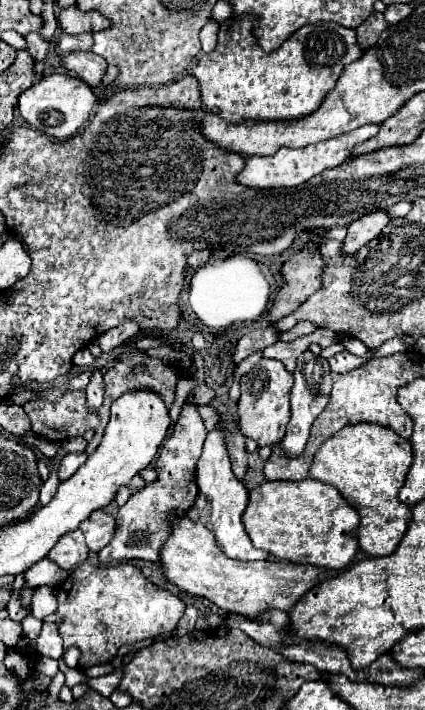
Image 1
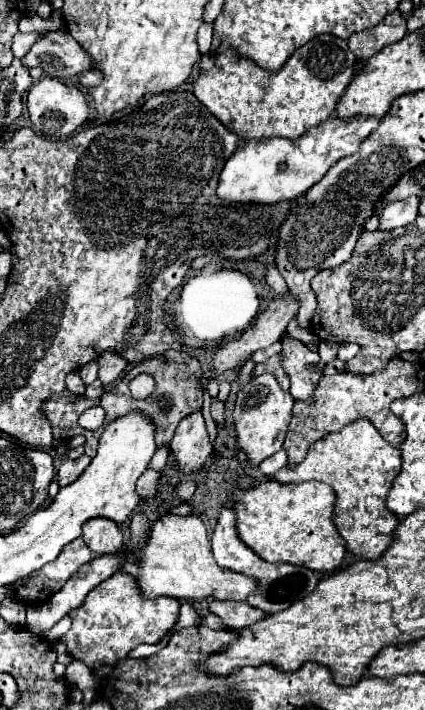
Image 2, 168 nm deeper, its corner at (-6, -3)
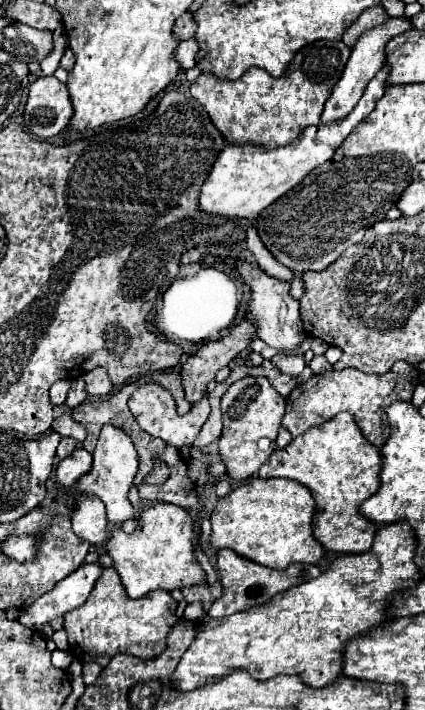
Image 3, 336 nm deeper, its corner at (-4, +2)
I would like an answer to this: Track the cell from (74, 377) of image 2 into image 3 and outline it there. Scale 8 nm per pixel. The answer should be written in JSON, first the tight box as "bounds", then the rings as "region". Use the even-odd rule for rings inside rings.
{"bounds":[50,380,70,404],"region":[[[58,380],[52,384],[50,388],[50,400],[52,404],[64,404],[66,396],[68,396],[68,390],[70,390],[70,380]]]}

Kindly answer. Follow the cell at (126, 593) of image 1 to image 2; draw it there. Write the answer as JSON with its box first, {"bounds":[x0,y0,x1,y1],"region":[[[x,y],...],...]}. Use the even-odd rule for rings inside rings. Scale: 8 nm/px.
{"bounds":[62,571,180,669],"region":[[[116,571],[88,593],[82,607],[70,613],[72,627],[64,633],[62,641],[68,647],[68,655],[86,663],[90,669],[114,665],[116,661],[126,659],[128,653],[142,643],[160,643],[166,631],[174,627],[178,609],[180,601],[172,597],[146,599],[128,573]]]}

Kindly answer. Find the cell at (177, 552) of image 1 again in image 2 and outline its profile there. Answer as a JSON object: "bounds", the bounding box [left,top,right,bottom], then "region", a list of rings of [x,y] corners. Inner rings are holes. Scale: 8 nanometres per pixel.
{"bounds":[136,513,256,601],"region":[[[166,513],[156,523],[152,525],[148,541],[140,547],[138,551],[138,577],[136,577],[138,589],[142,595],[148,599],[156,597],[174,597],[174,599],[236,599],[236,601],[246,601],[248,595],[256,589],[256,581],[252,577],[222,569],[216,565],[212,551],[210,551],[210,541],[206,535],[204,523],[196,515],[172,515]]]}

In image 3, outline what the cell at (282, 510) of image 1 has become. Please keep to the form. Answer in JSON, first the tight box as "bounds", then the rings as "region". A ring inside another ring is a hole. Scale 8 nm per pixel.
{"bounds":[210,478,326,570],"region":[[[252,478],[216,502],[210,516],[210,544],[214,550],[232,548],[234,552],[274,570],[284,570],[292,562],[318,564],[326,550],[314,538],[314,510],[314,496],[304,484],[286,478]]]}

